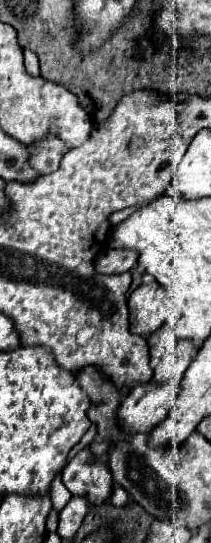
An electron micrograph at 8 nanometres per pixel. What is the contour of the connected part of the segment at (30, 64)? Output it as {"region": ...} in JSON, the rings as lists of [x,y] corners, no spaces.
{"region":[[[24,50],[24,68],[30,76],[38,76],[40,68],[38,68],[38,58],[36,54],[32,54],[30,50]]]}

